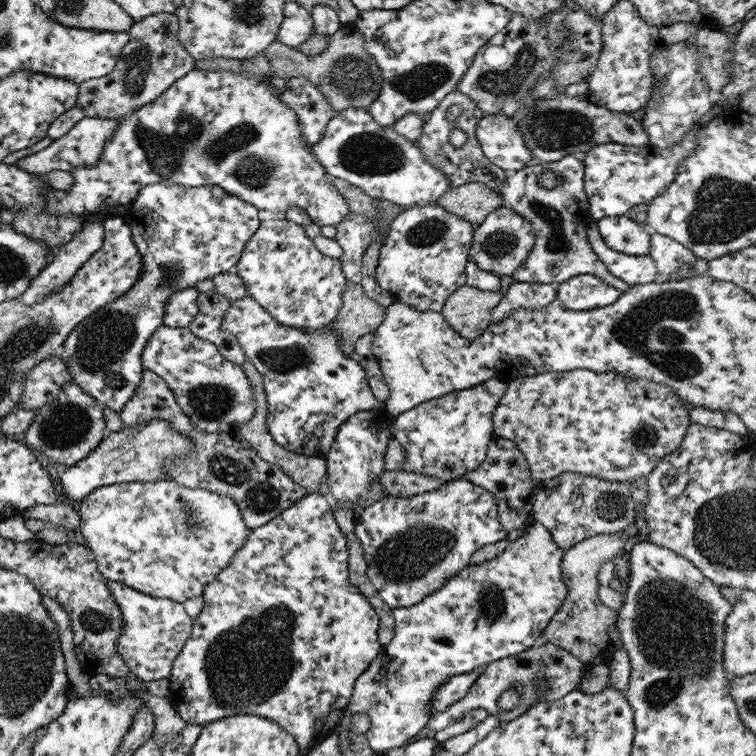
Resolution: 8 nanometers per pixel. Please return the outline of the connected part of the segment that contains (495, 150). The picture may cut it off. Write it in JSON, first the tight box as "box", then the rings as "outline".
{"box":[476,112,533,174],"outline":[[[502,112],[480,119],[476,139],[486,158],[509,174],[533,163],[532,152],[516,130],[516,122]]]}

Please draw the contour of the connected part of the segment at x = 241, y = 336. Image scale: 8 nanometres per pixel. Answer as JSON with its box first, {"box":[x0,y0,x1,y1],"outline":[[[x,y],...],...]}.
{"box":[221,294,385,459],"outline":[[[248,294],[240,300],[232,301],[221,321],[221,328],[235,334],[238,344],[245,352],[245,358],[252,362],[262,375],[266,403],[268,403],[266,424],[274,441],[295,452],[296,455],[322,459],[327,456],[338,427],[350,415],[360,411],[385,410],[385,403],[380,402],[374,396],[372,388],[368,386],[366,370],[360,366],[354,354],[346,356],[340,350],[340,336],[332,330],[331,324],[326,326],[327,328],[310,332],[310,330],[280,325]]]}

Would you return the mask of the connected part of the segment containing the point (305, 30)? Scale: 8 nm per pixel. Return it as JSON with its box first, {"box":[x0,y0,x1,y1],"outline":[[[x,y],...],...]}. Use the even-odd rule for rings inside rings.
{"box":[277,2,314,48],"outline":[[[286,2],[283,8],[277,40],[292,48],[304,43],[314,34],[314,20],[310,11],[296,2]]]}

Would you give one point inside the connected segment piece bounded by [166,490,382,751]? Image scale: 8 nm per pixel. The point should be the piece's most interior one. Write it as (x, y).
(283, 634)

